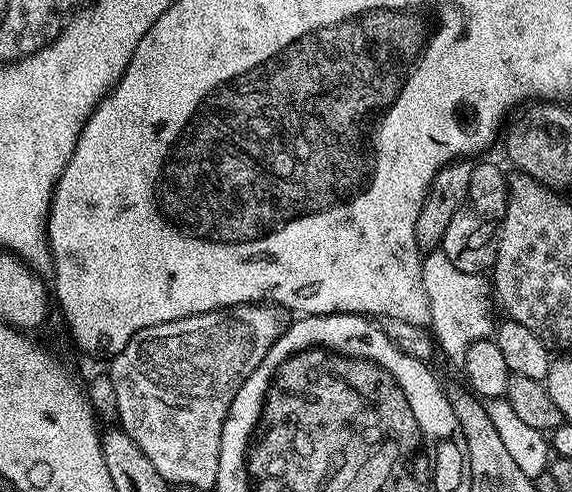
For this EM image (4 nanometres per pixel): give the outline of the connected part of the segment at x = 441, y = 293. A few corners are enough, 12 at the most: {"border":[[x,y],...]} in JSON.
{"border":[[441,248],[423,258],[430,331],[462,364],[491,338],[493,286]]}

